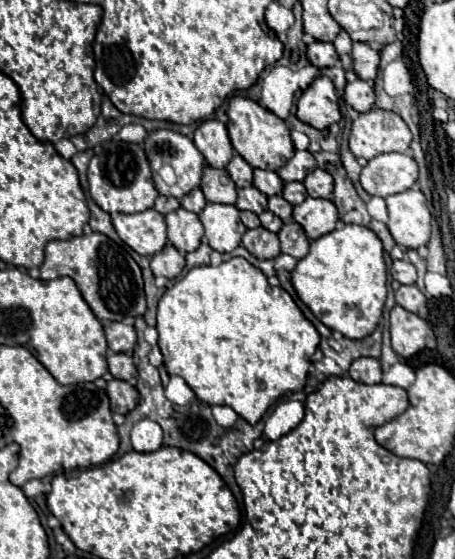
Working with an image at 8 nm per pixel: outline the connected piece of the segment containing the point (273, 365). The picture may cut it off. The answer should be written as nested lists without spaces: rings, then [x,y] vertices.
[[[232,257],[218,267],[204,265],[190,269],[158,301],[156,329],[166,371],[180,375],[200,401],[228,405],[250,425],[256,425],[282,395],[304,389],[310,357],[320,343],[320,333],[304,317],[294,299],[282,287],[272,287],[266,275],[244,257]]]

